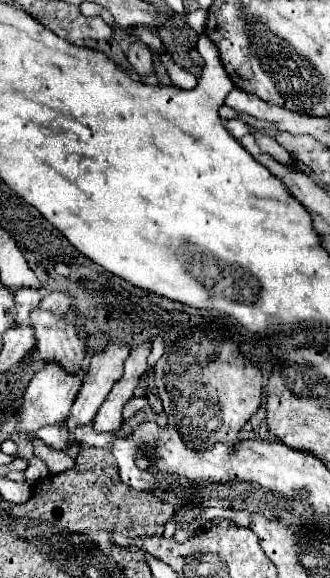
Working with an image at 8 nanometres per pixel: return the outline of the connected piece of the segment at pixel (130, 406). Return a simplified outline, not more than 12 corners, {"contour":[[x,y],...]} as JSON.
{"contour":[[132,397],[122,417],[128,421],[136,411],[148,407],[148,399]]}

